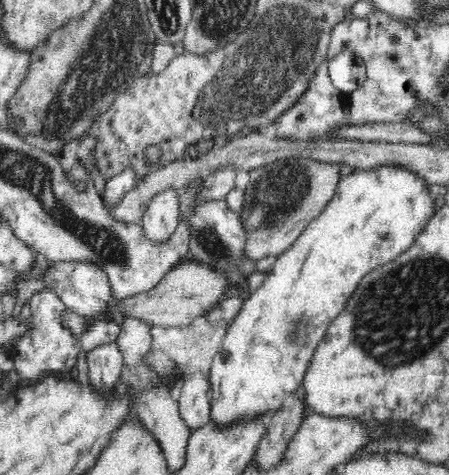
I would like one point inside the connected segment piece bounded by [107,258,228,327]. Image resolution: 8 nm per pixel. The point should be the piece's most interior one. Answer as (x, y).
(188, 290)

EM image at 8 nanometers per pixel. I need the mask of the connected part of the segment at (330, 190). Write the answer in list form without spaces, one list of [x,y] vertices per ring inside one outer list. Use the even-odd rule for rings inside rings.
[[[284,157],[249,171],[240,219],[246,229],[245,254],[252,260],[282,254],[332,200],[340,182],[340,163]]]

